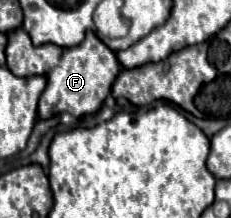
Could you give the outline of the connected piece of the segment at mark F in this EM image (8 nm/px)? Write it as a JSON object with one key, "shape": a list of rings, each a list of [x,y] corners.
{"shape":[[[89,30],[85,40],[73,48],[65,48],[59,64],[47,74],[47,88],[39,98],[39,116],[51,118],[57,112],[69,112],[73,116],[87,116],[101,108],[103,100],[109,96],[111,86],[119,74],[117,54],[103,44],[95,32]]]}

